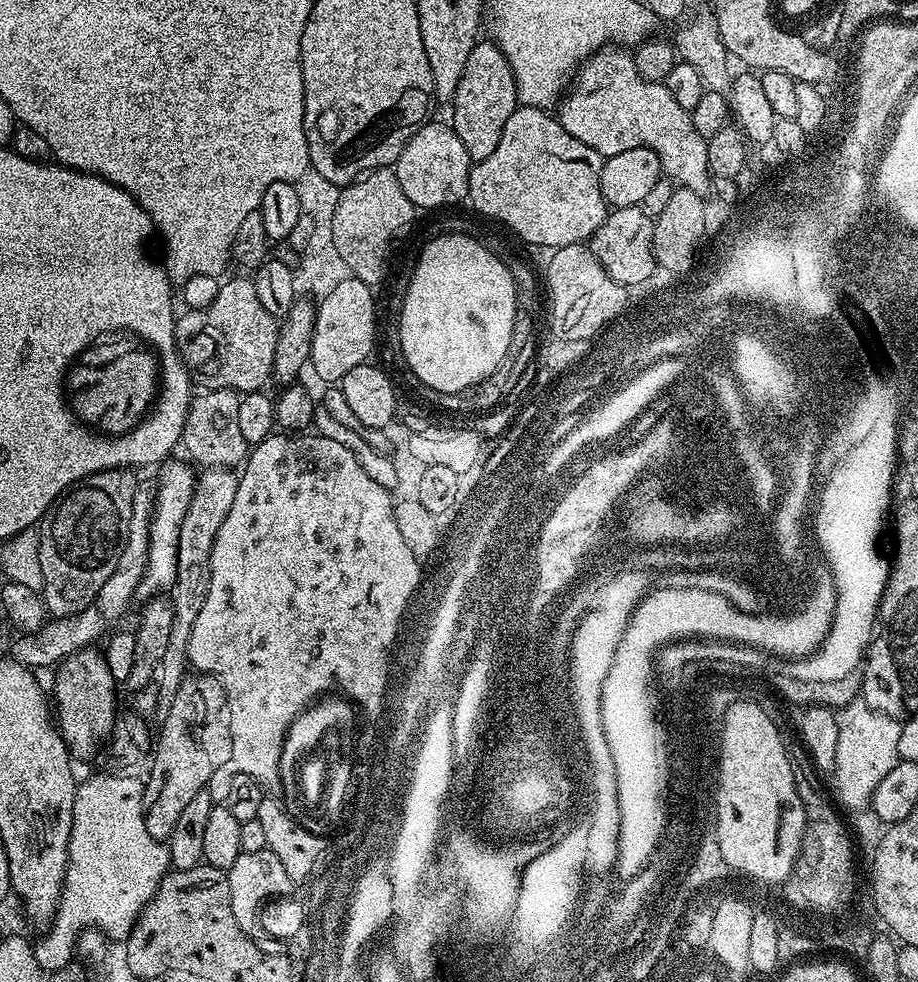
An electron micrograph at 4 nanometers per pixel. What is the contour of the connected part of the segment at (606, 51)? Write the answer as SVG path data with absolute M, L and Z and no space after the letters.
M609 46L592 55L576 69L559 108L561 126L578 142L586 142L590 150L598 150L600 156L607 158L622 154L622 150L649 148L658 154L665 177L701 194L709 191L708 141L694 130L692 114L674 102L668 87L638 74L631 51Z

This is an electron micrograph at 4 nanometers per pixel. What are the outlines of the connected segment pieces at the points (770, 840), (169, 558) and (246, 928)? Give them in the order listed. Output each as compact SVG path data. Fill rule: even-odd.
M740 704L740 708L732 708L732 716L728 716L728 728L724 731L724 788L720 788L720 844L724 844L724 856L736 864L736 874L753 876L764 886L783 885L792 872L792 867L799 858L800 847L803 844L804 828L807 826L807 816L804 813L804 805L795 788L794 772L791 770L790 758L784 747L785 737L782 728L771 722L769 715L759 712L753 705Z
M169 459L159 469L161 472L156 484L156 504L153 506L152 522L149 526L149 552L138 591L139 595L144 598L152 598L163 593L160 592L163 588L171 589L176 578L176 563L178 562L176 547L179 542L179 530L182 529L183 518L186 517L187 507L190 506L197 479L197 473L192 472L191 463L183 464L182 461L176 459Z
M268 848L258 850L255 854L240 851L234 858L234 866L226 869L230 886L230 910L234 910L234 922L266 954L285 955L286 944L283 939L271 936L260 925L260 909L273 897L287 897L292 890L292 879L286 874L282 862Z

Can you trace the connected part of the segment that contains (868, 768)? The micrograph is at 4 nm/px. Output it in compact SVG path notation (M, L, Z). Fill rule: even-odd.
M863 699L836 712L838 720L838 758L836 759L836 792L848 808L867 809L874 790L897 762L896 738L902 724L886 714L876 712Z

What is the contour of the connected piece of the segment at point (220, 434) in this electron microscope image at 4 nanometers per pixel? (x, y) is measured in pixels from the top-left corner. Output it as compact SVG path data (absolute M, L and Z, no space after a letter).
M233 388L207 389L205 393L200 393L189 404L187 420L184 423L181 445L185 447L191 461L201 467L235 469L241 467L250 451L250 445L239 427L239 401L241 395Z

